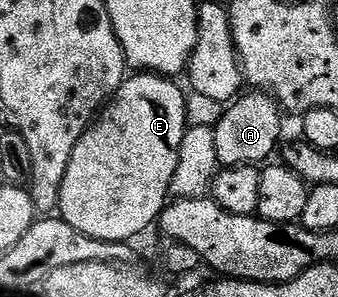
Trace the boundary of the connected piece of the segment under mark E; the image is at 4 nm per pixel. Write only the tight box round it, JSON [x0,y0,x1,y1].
[59,73,187,243]

